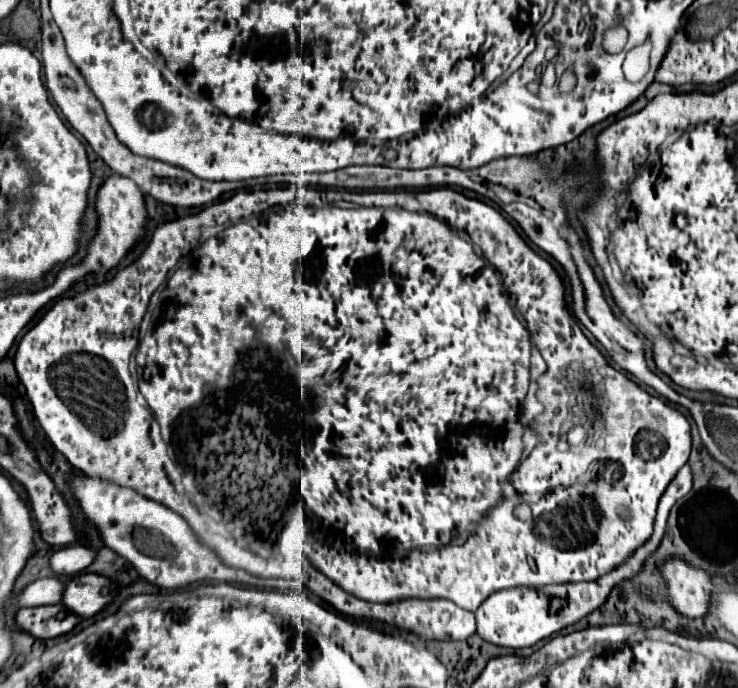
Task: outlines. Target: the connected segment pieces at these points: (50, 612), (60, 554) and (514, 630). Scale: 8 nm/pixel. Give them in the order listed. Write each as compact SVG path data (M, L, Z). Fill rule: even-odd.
M37 606L37 608L21 608L15 614L15 624L31 634L33 638L57 638L61 634L67 634L73 630L73 626L79 622L79 616L65 610L63 606Z
M65 546L59 548L49 558L49 566L57 576L71 576L85 570L95 558L95 552L85 546Z
M685 464L679 472L677 478L669 482L669 488L663 492L659 500L655 523L653 526L653 536L625 560L625 564L619 564L613 568L613 572L607 572L605 576L593 580L593 582L577 582L577 584L549 584L549 586L529 586L529 588L503 588L501 592L495 592L477 608L475 618L477 618L477 634L497 646L509 646L509 648L525 648L533 646L537 640L543 640L551 636L553 632L563 630L565 626L581 620L589 612L597 610L609 596L611 588L631 576L635 576L645 562L645 558L659 546L663 534L666 532L666 525L669 513L679 498L683 498L691 490L693 478L691 478L691 468ZM553 598L553 602L551 602Z

